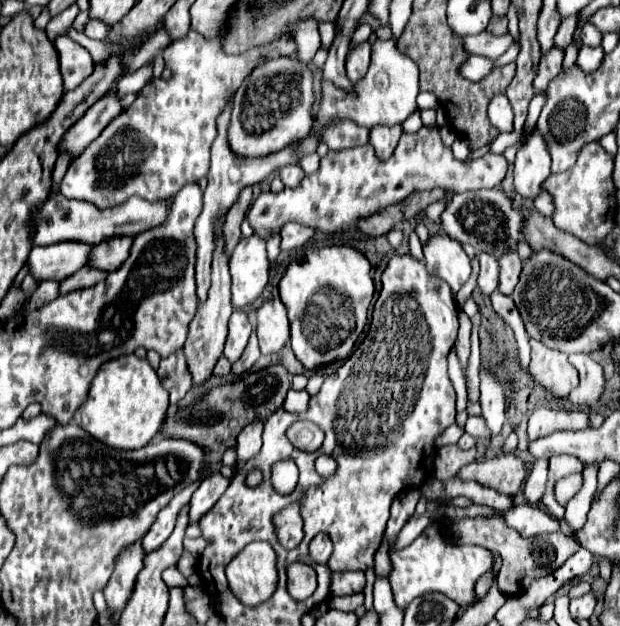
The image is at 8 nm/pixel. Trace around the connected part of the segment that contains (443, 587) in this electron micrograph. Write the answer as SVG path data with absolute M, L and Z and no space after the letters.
M440 523L428 525L426 531L414 539L412 545L400 551L390 551L392 559L392 573L390 573L390 585L394 593L394 601L400 609L406 609L406 605L416 599L418 595L426 591L438 591L444 595L450 595L460 607L468 607L476 601L474 597L474 583L480 575L484 575L492 567L492 553L484 547L470 547L462 545L456 547L450 537L446 537L446 529Z

